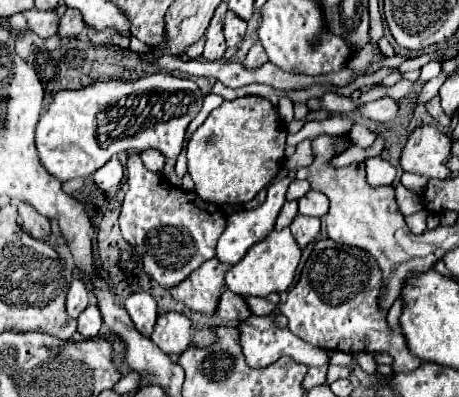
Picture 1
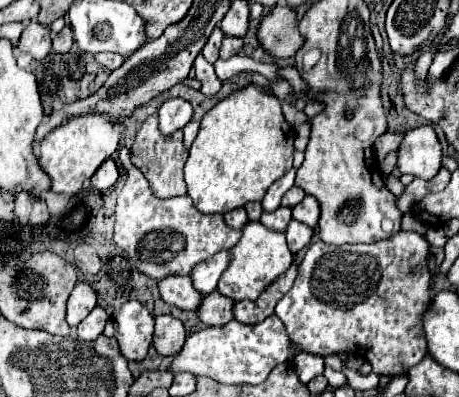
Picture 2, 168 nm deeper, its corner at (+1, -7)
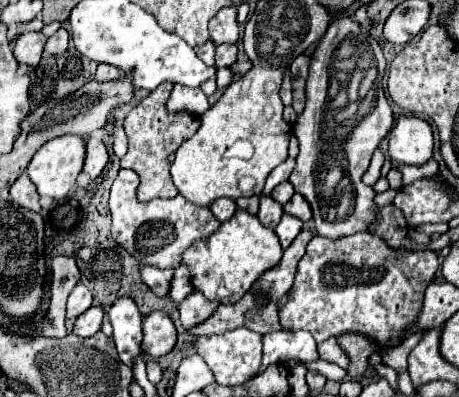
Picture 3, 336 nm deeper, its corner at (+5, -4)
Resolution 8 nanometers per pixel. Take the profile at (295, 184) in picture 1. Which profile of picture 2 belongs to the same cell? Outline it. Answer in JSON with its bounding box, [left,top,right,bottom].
[281,185,305,207]

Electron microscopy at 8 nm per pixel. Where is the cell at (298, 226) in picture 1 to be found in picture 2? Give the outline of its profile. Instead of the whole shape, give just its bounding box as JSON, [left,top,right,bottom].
[285,219,313,255]

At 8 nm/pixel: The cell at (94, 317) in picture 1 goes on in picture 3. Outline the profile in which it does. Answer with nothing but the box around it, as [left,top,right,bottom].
[73,306,103,338]

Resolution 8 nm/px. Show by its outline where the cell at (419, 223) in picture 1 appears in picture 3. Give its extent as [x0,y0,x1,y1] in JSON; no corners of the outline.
[279,232,439,352]

